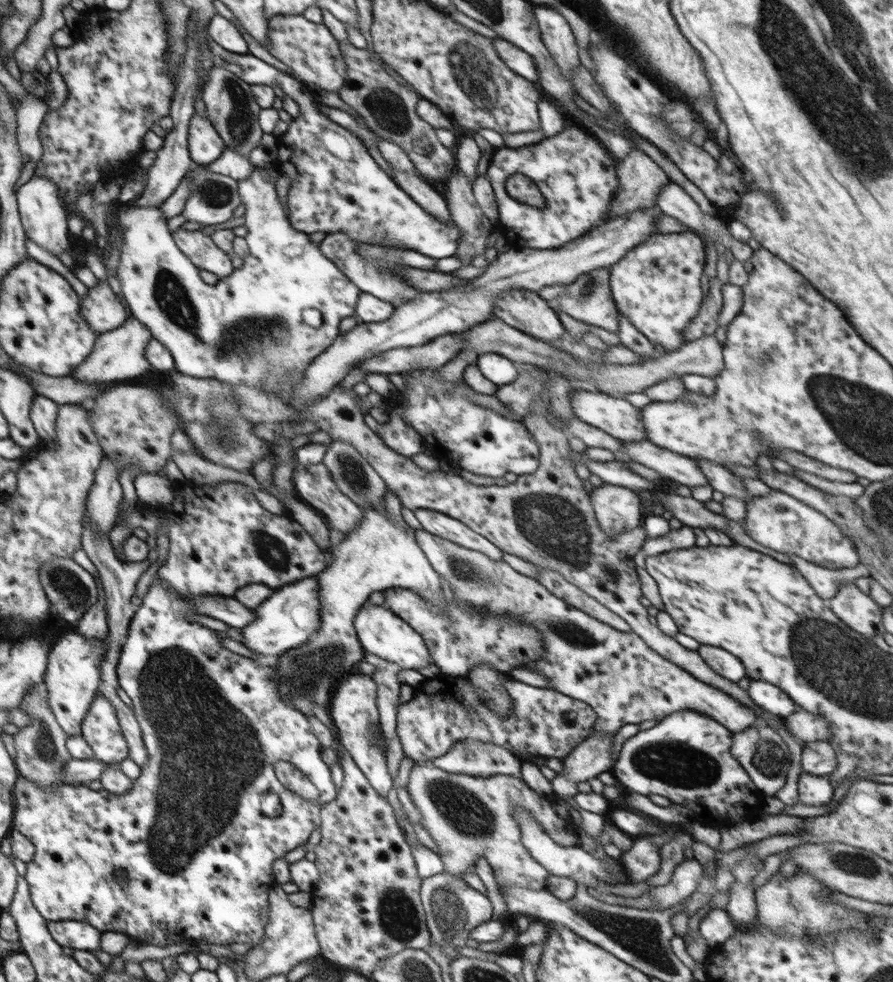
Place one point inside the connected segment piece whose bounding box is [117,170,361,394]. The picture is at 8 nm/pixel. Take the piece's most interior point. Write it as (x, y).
(248, 328)

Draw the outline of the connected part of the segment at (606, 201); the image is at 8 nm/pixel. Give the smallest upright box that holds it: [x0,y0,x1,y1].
[486,127,618,249]

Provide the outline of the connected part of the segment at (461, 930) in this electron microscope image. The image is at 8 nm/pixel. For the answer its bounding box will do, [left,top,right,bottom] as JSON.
[421,871,495,962]

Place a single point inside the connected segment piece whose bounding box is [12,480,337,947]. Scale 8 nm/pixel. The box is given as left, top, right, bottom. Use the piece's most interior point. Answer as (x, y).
(196, 864)

